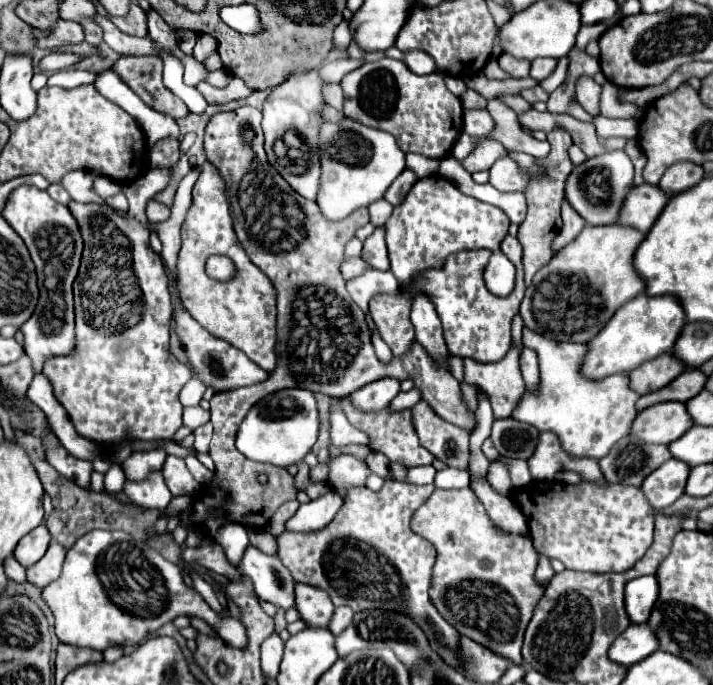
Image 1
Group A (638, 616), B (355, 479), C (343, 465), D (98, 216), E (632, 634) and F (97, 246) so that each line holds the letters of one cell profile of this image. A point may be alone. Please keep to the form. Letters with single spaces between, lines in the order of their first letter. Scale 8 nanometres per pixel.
A
B C
D F
E

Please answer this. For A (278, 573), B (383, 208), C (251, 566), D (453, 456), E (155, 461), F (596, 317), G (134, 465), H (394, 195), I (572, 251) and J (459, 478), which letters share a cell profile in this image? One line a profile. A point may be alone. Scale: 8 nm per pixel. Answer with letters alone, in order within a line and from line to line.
A C
B
D
E G
F I
H
J

